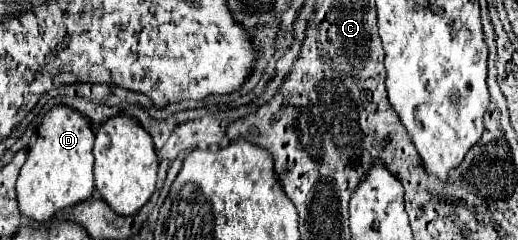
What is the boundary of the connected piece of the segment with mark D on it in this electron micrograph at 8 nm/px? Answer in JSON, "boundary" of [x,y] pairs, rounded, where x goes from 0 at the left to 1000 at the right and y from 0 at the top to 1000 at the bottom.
{"boundary":[[[112,438],[112,446],[97,454],[85,479],[85,496],[81,496],[81,513],[73,529],[73,579],[58,613],[54,663],[50,663],[46,696],[39,704],[39,729],[35,729],[31,821],[35,821],[39,888],[58,904],[58,913],[66,913],[66,921],[93,921],[108,879],[174,829],[178,804],[181,804],[181,738],[178,738],[181,646],[178,646],[178,604],[181,604],[181,554],[174,538],[174,504],[162,479],[154,479],[151,463],[143,463],[143,454],[127,446],[127,438]]]}

